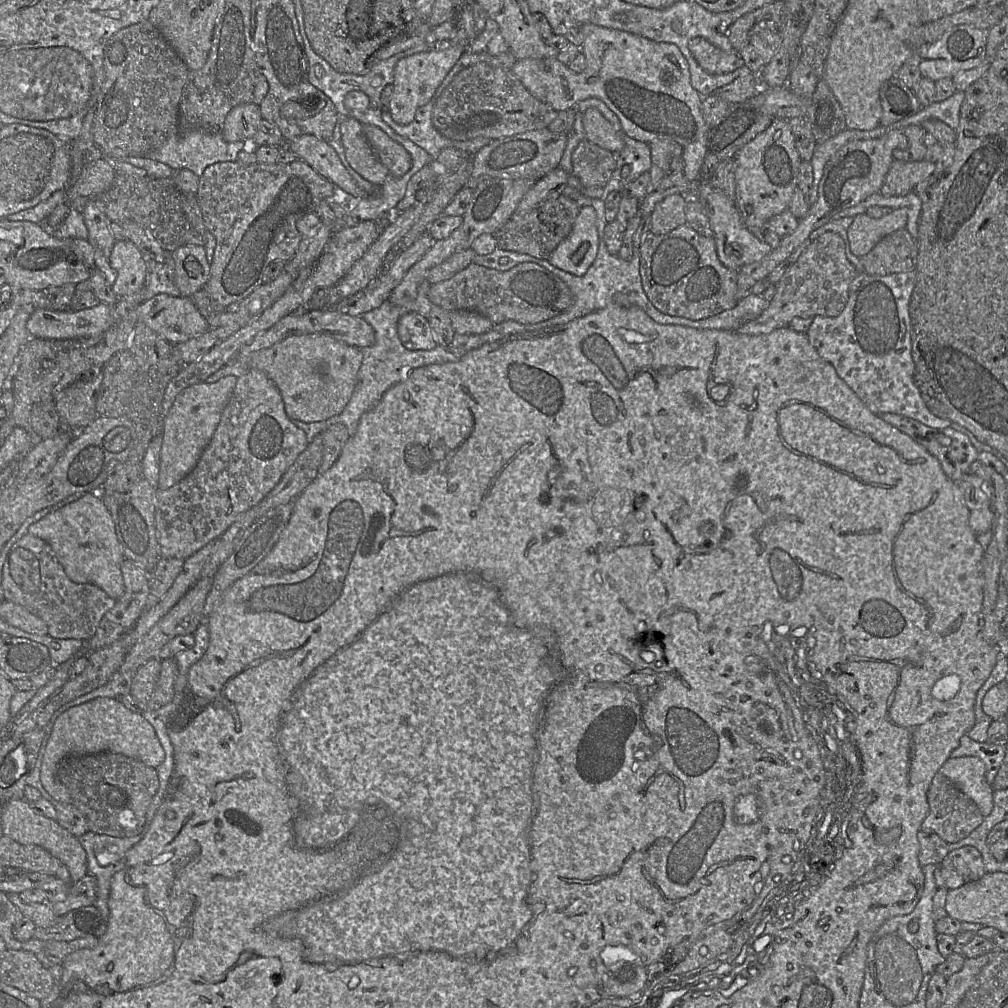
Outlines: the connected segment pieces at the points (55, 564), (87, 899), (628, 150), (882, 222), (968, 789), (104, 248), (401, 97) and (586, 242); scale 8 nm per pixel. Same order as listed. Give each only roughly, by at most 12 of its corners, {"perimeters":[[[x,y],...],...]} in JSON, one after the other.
{"perimeters":[[[25,534],[2,569],[4,600],[48,636],[85,643],[116,602],[70,580],[49,544]],[[96,878],[71,884],[65,900],[49,903],[56,916],[93,905]],[[622,133],[612,153],[616,169],[604,187],[585,188],[573,175],[567,185],[604,201],[650,171],[648,144]],[[906,208],[881,218],[853,217],[850,250],[868,254],[885,236],[907,225]],[[949,758],[938,770],[979,808],[993,809],[984,763]],[[91,198],[82,211],[95,267],[113,286],[111,221]],[[446,43],[400,59],[388,107],[400,125],[431,101],[465,51]],[[580,208],[547,261],[583,276],[599,247],[596,212]]]}

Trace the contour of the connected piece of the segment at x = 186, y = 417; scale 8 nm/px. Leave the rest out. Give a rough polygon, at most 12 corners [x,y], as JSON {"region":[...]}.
{"region":[[236,382],[177,395],[164,419],[158,489],[195,468]]}

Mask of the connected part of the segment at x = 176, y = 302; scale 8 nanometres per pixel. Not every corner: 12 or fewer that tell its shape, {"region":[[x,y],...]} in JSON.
{"region":[[157,294],[136,310],[172,344],[208,322],[188,297]]}

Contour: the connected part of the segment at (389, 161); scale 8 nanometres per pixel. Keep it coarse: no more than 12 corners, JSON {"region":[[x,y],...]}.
{"region":[[375,125],[363,134],[394,177],[412,166],[409,152]]}

